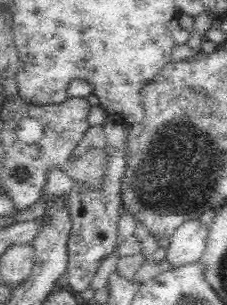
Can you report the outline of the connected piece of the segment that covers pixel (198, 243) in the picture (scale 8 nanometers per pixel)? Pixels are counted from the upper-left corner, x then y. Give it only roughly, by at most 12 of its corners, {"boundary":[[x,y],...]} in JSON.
{"boundary":[[199,220],[178,226],[166,246],[174,268],[198,261],[208,229]]}

